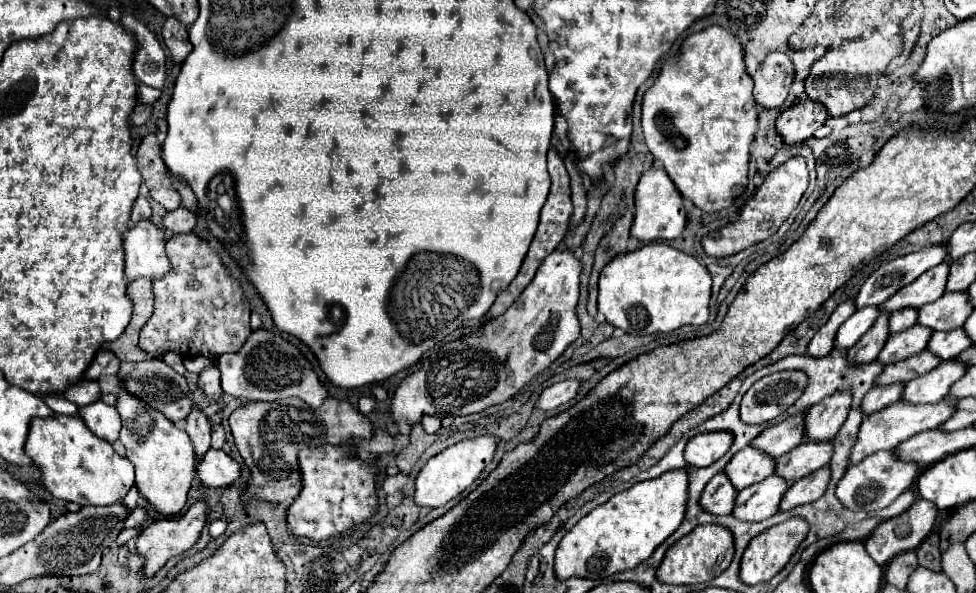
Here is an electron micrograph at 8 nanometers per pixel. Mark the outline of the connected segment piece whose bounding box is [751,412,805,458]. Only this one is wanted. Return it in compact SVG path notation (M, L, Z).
M793 414L787 420L779 422L777 426L771 426L763 430L751 446L763 448L763 452L771 452L771 456L779 458L799 446L805 440L805 414Z

